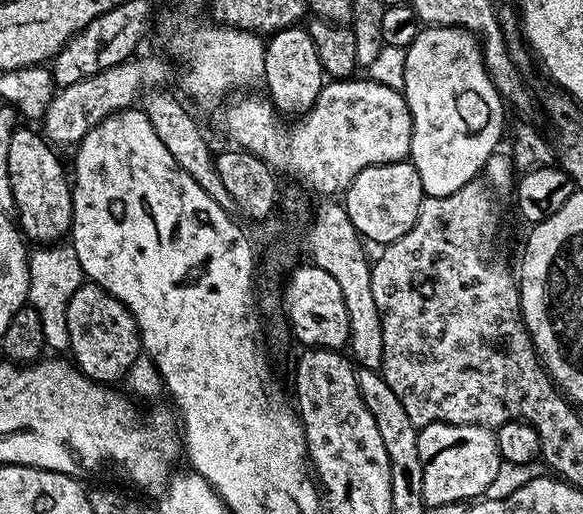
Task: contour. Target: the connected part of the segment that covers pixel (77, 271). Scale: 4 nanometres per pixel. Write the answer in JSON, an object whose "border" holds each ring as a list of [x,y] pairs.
{"border":[[[57,243],[54,245],[40,246],[37,251],[32,250],[28,256],[30,263],[29,281],[30,295],[28,302],[41,315],[41,323],[44,328],[45,341],[50,350],[63,352],[70,348],[68,329],[68,303],[73,297],[85,278],[80,260],[77,259],[77,253],[74,248],[67,243]]]}

